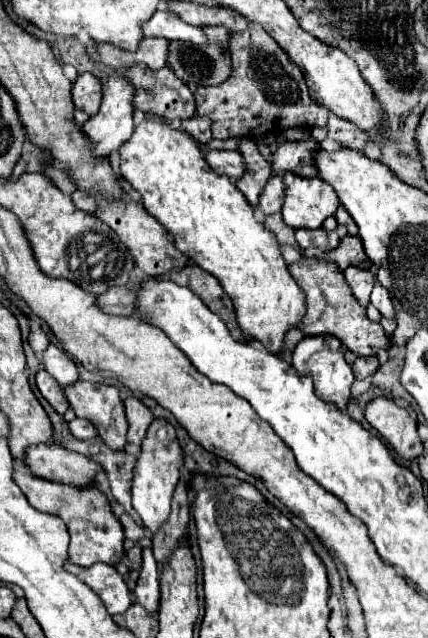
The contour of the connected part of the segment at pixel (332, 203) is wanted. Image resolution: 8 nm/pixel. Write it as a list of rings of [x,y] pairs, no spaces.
[[[284,174],[284,186],[282,216],[290,228],[318,230],[340,206],[334,190],[318,176],[302,178],[296,174]]]

